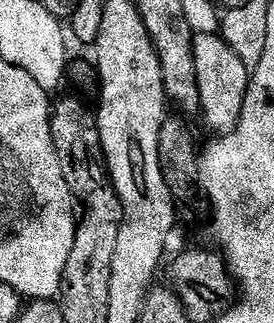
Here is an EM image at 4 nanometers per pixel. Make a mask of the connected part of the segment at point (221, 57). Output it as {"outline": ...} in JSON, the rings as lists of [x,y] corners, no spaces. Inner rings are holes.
{"outline":[[[199,33],[194,39],[194,58],[196,59],[196,79],[200,87],[201,112],[206,113],[206,121],[215,134],[232,133],[238,125],[246,92],[250,86],[251,70],[244,67],[244,59],[218,33]]]}

